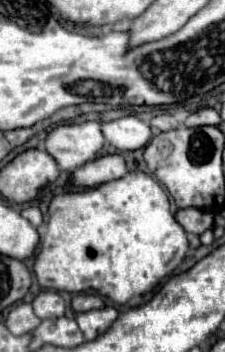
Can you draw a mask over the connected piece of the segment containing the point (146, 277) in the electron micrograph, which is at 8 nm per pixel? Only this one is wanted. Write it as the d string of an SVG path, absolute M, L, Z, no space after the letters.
M132 170L126 176L98 188L60 194L50 202L48 224L42 248L34 262L34 272L42 288L72 294L94 290L122 306L132 296L152 292L158 286L156 284L171 275L182 263L189 249L186 232L172 216L162 184L146 172Z

